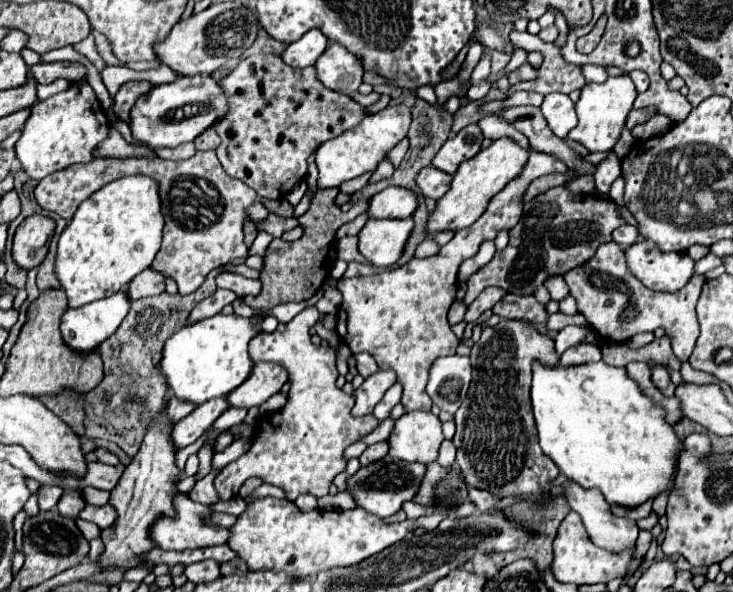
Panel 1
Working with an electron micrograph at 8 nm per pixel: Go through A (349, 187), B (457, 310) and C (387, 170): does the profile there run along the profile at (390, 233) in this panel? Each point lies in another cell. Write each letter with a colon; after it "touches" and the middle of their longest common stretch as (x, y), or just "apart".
A: apart
B: apart
C: apart

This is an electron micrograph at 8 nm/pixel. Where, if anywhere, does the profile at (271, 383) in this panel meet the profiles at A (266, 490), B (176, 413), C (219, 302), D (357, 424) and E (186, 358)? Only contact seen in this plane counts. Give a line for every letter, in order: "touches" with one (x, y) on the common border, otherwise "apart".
A: apart
B: apart
C: apart
D: touches (279, 365)
E: touches (243, 382)

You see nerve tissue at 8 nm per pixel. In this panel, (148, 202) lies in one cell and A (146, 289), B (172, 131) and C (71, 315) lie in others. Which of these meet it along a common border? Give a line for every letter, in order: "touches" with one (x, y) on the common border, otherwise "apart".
A: touches (135, 276)
B: apart
C: touches (96, 299)

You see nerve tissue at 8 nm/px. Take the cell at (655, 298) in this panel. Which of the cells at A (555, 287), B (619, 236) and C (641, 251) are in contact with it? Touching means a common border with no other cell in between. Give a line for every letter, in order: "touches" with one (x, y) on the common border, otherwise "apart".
A: touches (567, 285)
B: touches (618, 244)
C: touches (649, 287)

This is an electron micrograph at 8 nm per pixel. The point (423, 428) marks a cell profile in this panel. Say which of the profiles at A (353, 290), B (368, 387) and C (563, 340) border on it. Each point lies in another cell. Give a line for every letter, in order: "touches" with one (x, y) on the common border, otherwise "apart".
A: touches (418, 409)
B: apart
C: apart

